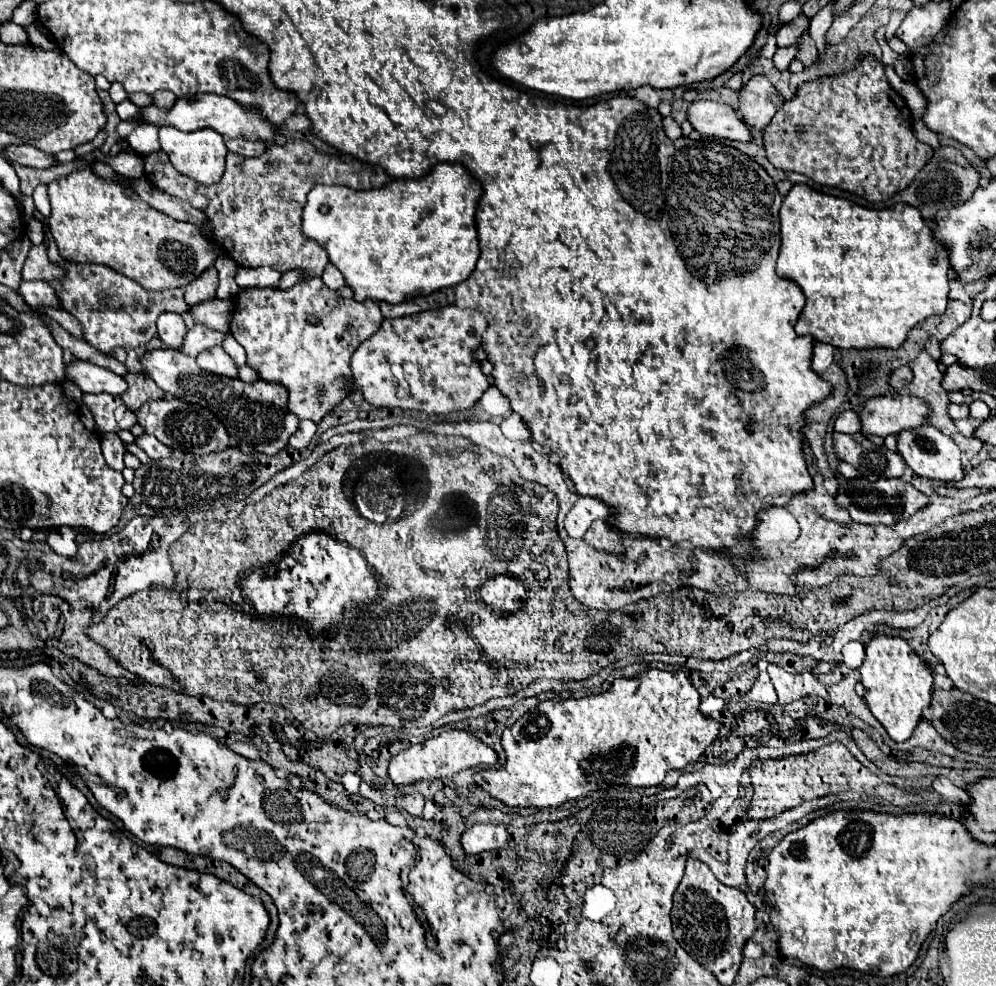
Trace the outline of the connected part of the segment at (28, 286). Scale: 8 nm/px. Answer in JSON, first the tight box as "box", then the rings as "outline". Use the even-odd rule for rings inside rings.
{"box":[19,280,59,308],"outline":[[[43,280],[21,282],[19,294],[23,296],[23,300],[32,308],[41,306],[41,304],[45,304],[45,306],[59,306],[59,300],[55,298],[53,286],[43,282]]]}

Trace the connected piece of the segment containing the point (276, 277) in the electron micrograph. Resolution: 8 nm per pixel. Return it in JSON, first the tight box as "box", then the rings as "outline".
{"box":[235,268,281,288],"outline":[[[239,268],[235,280],[241,288],[255,288],[255,286],[273,286],[281,280],[279,272],[271,268]]]}

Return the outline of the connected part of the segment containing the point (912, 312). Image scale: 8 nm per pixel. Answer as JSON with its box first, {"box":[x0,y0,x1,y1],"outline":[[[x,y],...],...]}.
{"box":[777,184,949,350],"outline":[[[795,184],[783,198],[779,218],[781,250],[777,274],[793,280],[807,298],[795,324],[797,334],[811,334],[819,342],[845,350],[899,348],[915,324],[945,312],[949,302],[949,256],[933,240],[931,230],[915,206],[895,204],[885,210],[871,210],[847,198],[817,192],[807,184]]]}

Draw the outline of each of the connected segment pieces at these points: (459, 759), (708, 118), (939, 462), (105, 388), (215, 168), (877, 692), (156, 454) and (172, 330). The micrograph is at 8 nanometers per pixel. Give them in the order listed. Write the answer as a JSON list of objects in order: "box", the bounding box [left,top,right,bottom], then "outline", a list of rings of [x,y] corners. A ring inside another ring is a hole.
[{"box":[387,730,499,786],"outline":[[[445,730],[437,738],[429,738],[423,744],[415,744],[415,746],[399,752],[397,756],[393,756],[387,772],[395,786],[407,786],[407,784],[415,784],[419,780],[433,780],[433,778],[443,778],[443,776],[451,778],[453,774],[457,774],[465,768],[495,766],[497,760],[499,760],[497,754],[487,744],[483,744],[481,740],[471,736],[469,732]]]},{"box":[689,102,753,142],"outline":[[[693,102],[689,108],[689,122],[695,130],[707,136],[729,138],[739,142],[751,142],[753,132],[741,118],[741,114],[721,102]]]},{"box":[897,424,965,484],"outline":[[[923,424],[913,430],[903,430],[897,436],[897,450],[905,458],[907,466],[921,478],[949,484],[949,482],[957,482],[965,476],[965,468],[961,464],[961,452],[959,452],[957,444],[953,444],[953,440],[949,436],[945,436],[943,432],[937,432],[937,428],[933,428],[931,424]]]},{"box":[67,362,129,396],"outline":[[[73,362],[67,366],[67,374],[83,392],[107,392],[113,396],[121,396],[129,388],[125,378],[91,362]]]},{"box":[159,126,227,184],"outline":[[[171,126],[159,128],[159,144],[167,152],[171,164],[185,176],[197,180],[199,184],[215,184],[225,170],[225,154],[227,146],[223,142],[223,136],[219,132],[213,132],[211,128],[197,130],[197,132],[181,132]]]},{"box":[861,636,933,742],"outline":[[[873,636],[867,644],[867,654],[863,660],[861,684],[865,686],[863,700],[869,706],[871,714],[883,724],[891,740],[905,742],[915,726],[921,720],[923,708],[929,706],[933,694],[933,676],[931,668],[915,654],[915,650],[903,638],[891,636]]]},{"box":[137,434,173,460],"outline":[[[143,434],[141,438],[137,438],[137,446],[141,450],[145,450],[145,454],[151,458],[151,460],[161,460],[161,458],[169,458],[173,454],[173,448],[161,444],[155,436],[149,436],[149,434]]]},{"box":[157,314,187,348],"outline":[[[161,314],[157,320],[157,330],[159,330],[159,338],[167,348],[181,348],[183,346],[183,338],[187,334],[185,322],[179,314]]]}]

